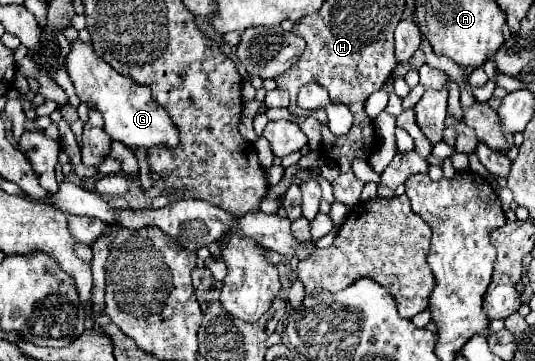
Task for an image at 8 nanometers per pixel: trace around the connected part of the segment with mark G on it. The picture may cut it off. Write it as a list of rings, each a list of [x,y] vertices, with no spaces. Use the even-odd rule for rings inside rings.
[[[80,39],[70,43],[70,53],[66,55],[66,71],[70,75],[70,81],[74,83],[76,95],[82,103],[86,103],[90,109],[100,111],[104,117],[104,131],[114,139],[128,147],[144,147],[150,149],[152,145],[166,143],[168,147],[178,145],[178,131],[174,123],[170,121],[164,107],[160,107],[150,87],[138,85],[126,75],[120,75],[116,69],[112,69],[104,59],[100,59],[94,53],[94,47],[90,43],[84,43]]]

